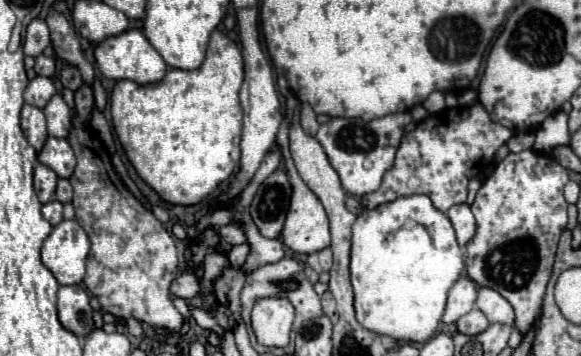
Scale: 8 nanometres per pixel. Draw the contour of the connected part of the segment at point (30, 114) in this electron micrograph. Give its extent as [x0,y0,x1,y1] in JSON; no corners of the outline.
[22,104,48,152]

